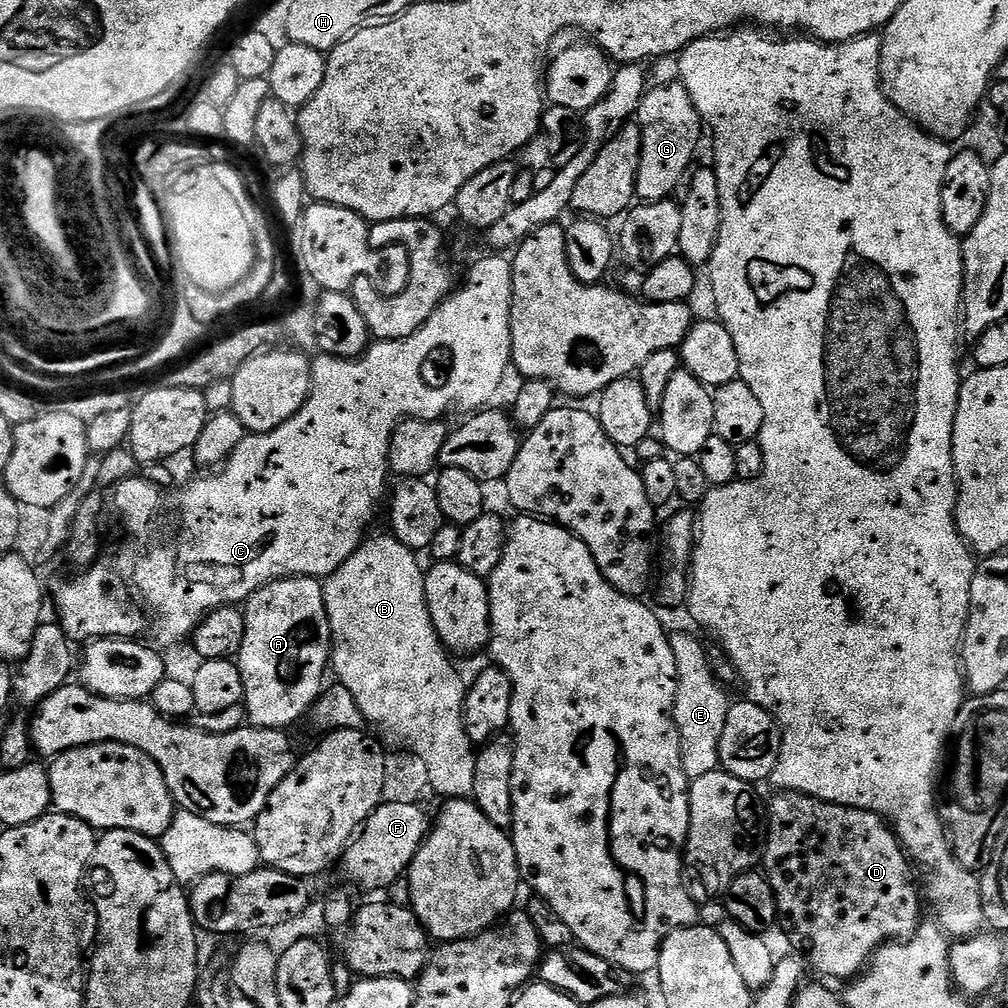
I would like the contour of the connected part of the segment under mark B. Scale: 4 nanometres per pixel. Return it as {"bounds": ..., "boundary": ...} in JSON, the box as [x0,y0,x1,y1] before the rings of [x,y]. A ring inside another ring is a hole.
{"bounds":[323,534,476,799],"boundary":[[[385,534],[385,536],[373,535],[360,545],[350,558],[323,581],[324,601],[327,608],[327,620],[330,622],[332,634],[332,658],[330,666],[332,672],[337,675],[337,681],[346,686],[350,694],[353,695],[358,708],[362,710],[365,721],[376,726],[380,733],[379,739],[391,749],[406,751],[412,753],[426,764],[429,776],[429,789],[443,799],[469,799],[474,790],[474,770],[476,769],[476,752],[472,740],[465,732],[464,724],[464,704],[467,696],[468,684],[463,680],[459,672],[450,664],[449,655],[437,634],[436,627],[433,626],[433,620],[430,618],[428,603],[425,596],[425,569],[421,568],[413,549],[403,546],[398,542],[395,536]]]}

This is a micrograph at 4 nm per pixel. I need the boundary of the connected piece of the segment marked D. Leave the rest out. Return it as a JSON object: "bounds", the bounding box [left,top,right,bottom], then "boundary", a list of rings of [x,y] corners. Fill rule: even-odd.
{"bounds":[762,792,922,982],"boundary":[[[780,792],[779,794],[776,794],[776,797],[774,797],[773,800],[769,802],[769,804],[767,801],[766,839],[764,841],[764,850],[762,853],[762,872],[763,875],[767,876],[768,881],[770,882],[770,886],[774,890],[774,898],[776,899],[776,910],[778,913],[779,923],[782,925],[782,928],[784,924],[785,934],[788,935],[789,938],[792,939],[793,942],[801,948],[801,950],[799,949],[799,951],[803,953],[803,955],[806,957],[807,963],[810,965],[811,971],[813,968],[814,971],[821,972],[822,975],[829,976],[829,978],[832,980],[844,980],[843,982],[851,981],[853,978],[859,976],[860,973],[868,967],[872,957],[875,956],[876,951],[884,947],[884,945],[889,942],[899,942],[911,936],[912,933],[920,927],[922,923],[922,917],[920,917],[920,896],[922,900],[922,892],[921,889],[920,892],[918,889],[916,889],[916,884],[914,881],[912,881],[911,867],[913,868],[913,865],[910,863],[909,857],[906,855],[900,841],[896,839],[895,831],[893,831],[893,829],[889,827],[883,816],[878,816],[874,812],[867,812],[866,810],[862,810],[861,808],[847,808],[846,806],[842,806],[841,804],[827,804],[825,800],[819,800],[818,798],[814,798],[813,796],[803,796],[801,792]]]}

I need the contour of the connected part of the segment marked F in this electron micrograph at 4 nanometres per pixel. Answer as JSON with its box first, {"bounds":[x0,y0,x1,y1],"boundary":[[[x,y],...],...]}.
{"bounds":[342,801,430,890],"boundary":[[[396,801],[382,802],[373,810],[372,817],[364,823],[342,857],[345,874],[358,887],[386,890],[407,873],[430,827],[430,816],[428,820],[427,814],[420,808],[419,803]]]}

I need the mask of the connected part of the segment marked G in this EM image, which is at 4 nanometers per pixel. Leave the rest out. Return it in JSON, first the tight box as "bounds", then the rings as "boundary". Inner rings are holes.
{"bounds":[634,82,702,202],"boundary":[[[673,82],[664,84],[661,88],[649,87],[634,120],[640,125],[642,134],[636,179],[637,197],[644,202],[667,200],[675,193],[678,182],[682,182],[682,178],[689,175],[693,167],[692,159],[696,156],[696,147],[700,144],[700,132],[702,133],[698,110],[683,84]]]}

